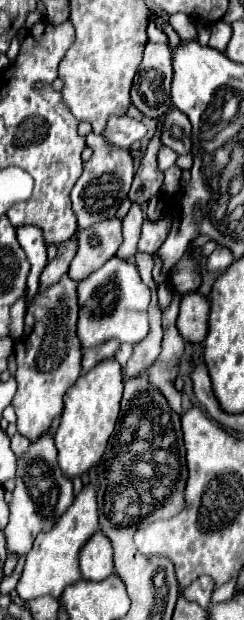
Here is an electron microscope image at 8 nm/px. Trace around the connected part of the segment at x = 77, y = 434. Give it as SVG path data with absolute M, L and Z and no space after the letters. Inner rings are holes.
M114 358L96 364L96 368L92 368L88 374L82 374L72 390L66 392L62 422L54 434L58 448L58 466L66 478L82 476L100 462L120 414L120 400L122 370Z

